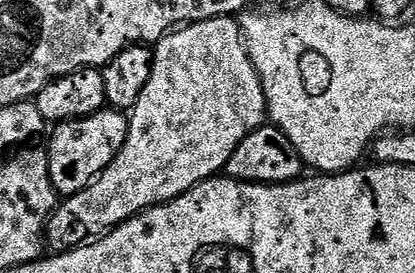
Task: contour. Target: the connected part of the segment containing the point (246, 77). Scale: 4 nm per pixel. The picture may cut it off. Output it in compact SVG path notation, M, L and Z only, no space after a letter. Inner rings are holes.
M235 18L207 19L173 30L155 44L150 81L146 81L142 97L130 109L128 136L122 149L93 183L77 195L67 196L48 216L47 246L56 253L67 251L78 241L99 237L147 207L168 203L194 185L219 176L227 168L234 149L251 131L265 126L267 119L268 102L260 74L248 56L248 44Z

